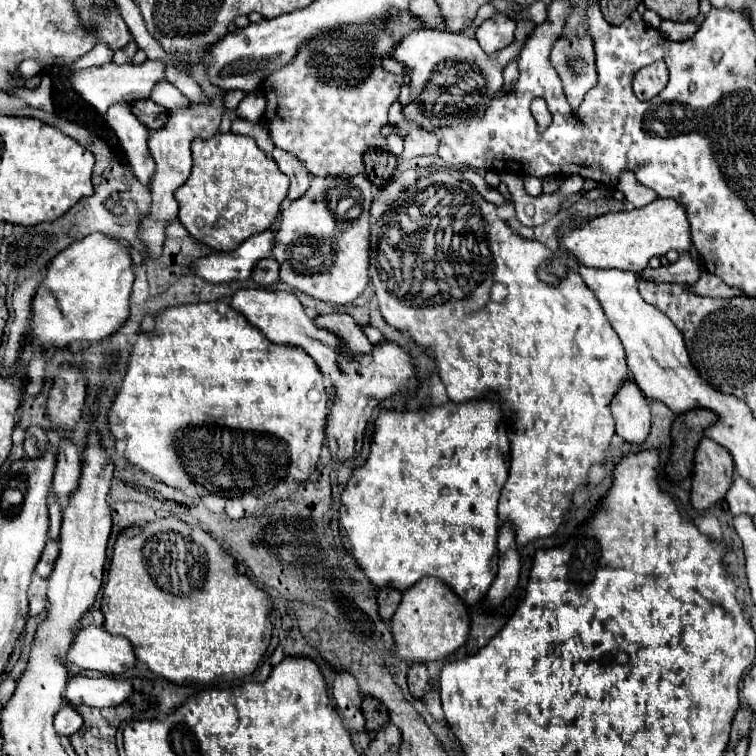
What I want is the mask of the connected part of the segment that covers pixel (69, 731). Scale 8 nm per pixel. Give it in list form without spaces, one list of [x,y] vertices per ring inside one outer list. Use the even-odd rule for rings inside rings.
[[[62,704],[54,716],[56,732],[62,736],[72,736],[74,732],[80,730],[80,726],[82,726],[82,716],[70,704]]]

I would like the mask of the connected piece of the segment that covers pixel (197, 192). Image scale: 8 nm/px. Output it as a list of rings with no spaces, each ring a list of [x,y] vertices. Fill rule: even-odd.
[[[228,132],[214,134],[208,140],[194,140],[192,158],[192,174],[176,190],[176,200],[180,204],[178,220],[196,242],[214,252],[232,252],[246,238],[268,230],[274,224],[288,192],[288,176],[276,168],[272,158],[266,158],[252,138]]]

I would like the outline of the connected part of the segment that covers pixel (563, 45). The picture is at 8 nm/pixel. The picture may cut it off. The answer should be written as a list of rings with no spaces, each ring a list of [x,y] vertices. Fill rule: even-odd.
[[[568,24],[568,36],[554,44],[550,60],[564,84],[568,102],[578,108],[584,94],[596,84],[592,40],[588,36],[572,36],[572,24]]]

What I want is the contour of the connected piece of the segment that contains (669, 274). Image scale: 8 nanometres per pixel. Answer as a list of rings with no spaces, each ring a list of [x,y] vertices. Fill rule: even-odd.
[[[680,254],[676,264],[670,264],[668,268],[646,268],[642,276],[646,276],[646,280],[652,282],[680,282],[680,284],[696,284],[696,280],[700,278],[700,266],[692,262],[690,256]]]

